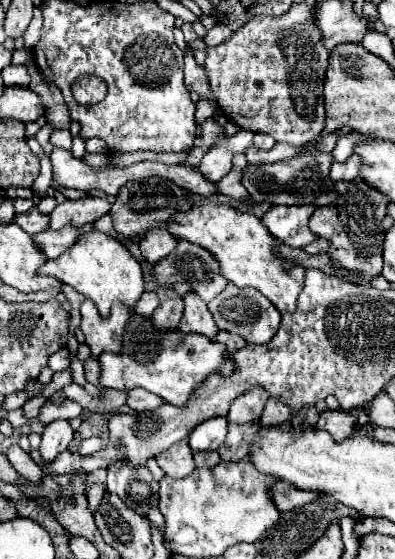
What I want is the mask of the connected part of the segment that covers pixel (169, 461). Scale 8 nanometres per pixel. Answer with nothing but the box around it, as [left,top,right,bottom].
[158,441,194,479]

